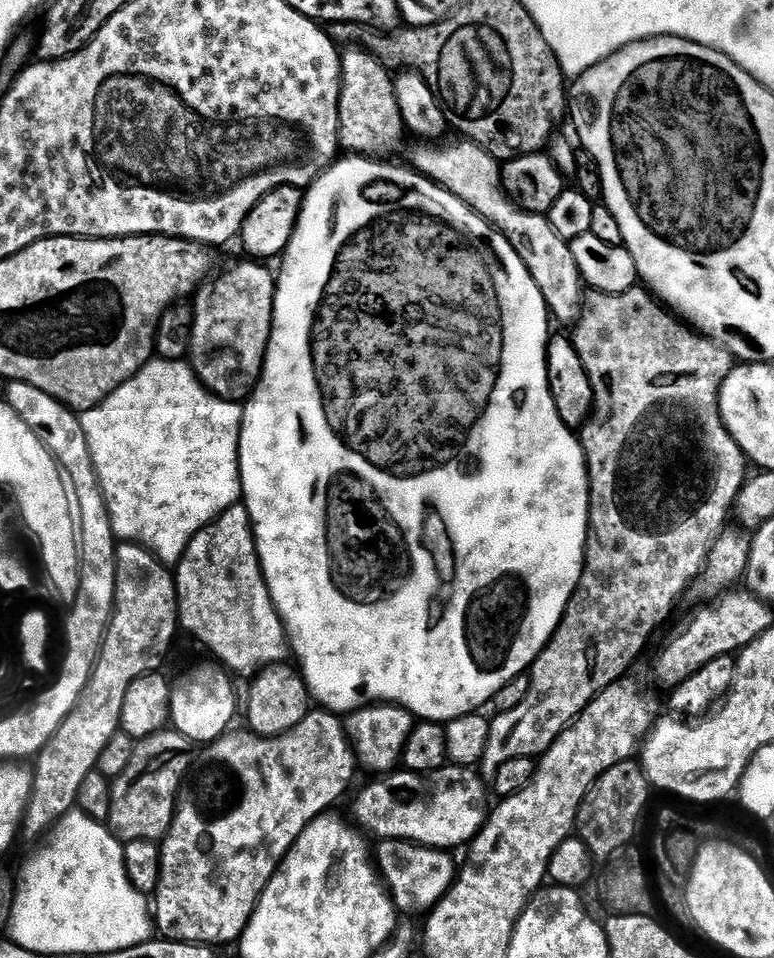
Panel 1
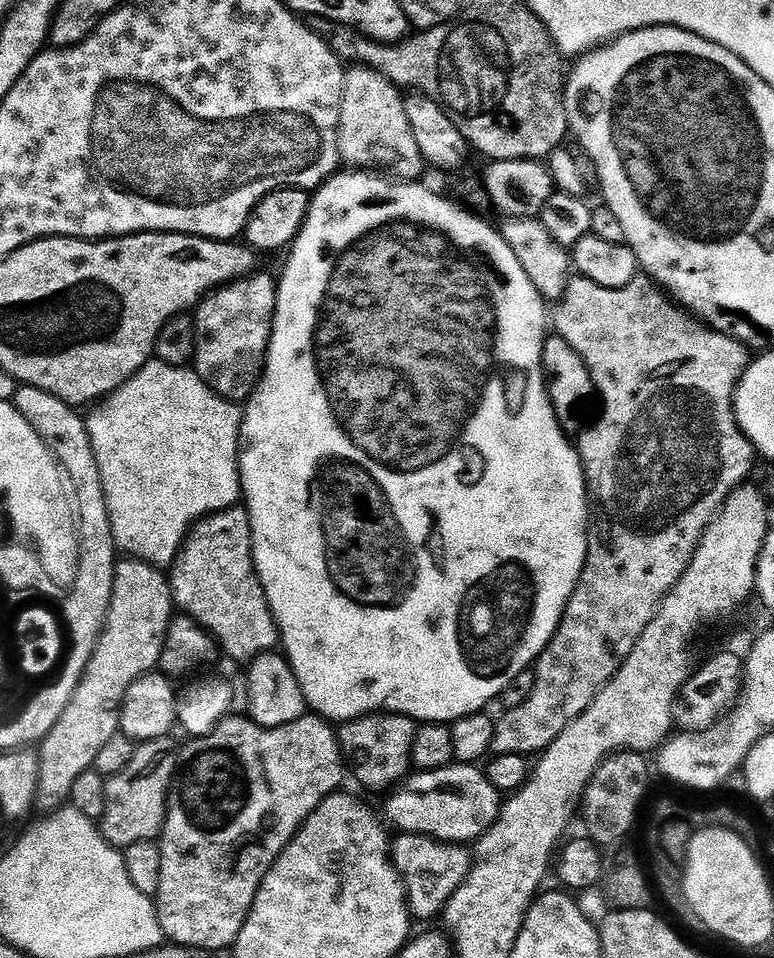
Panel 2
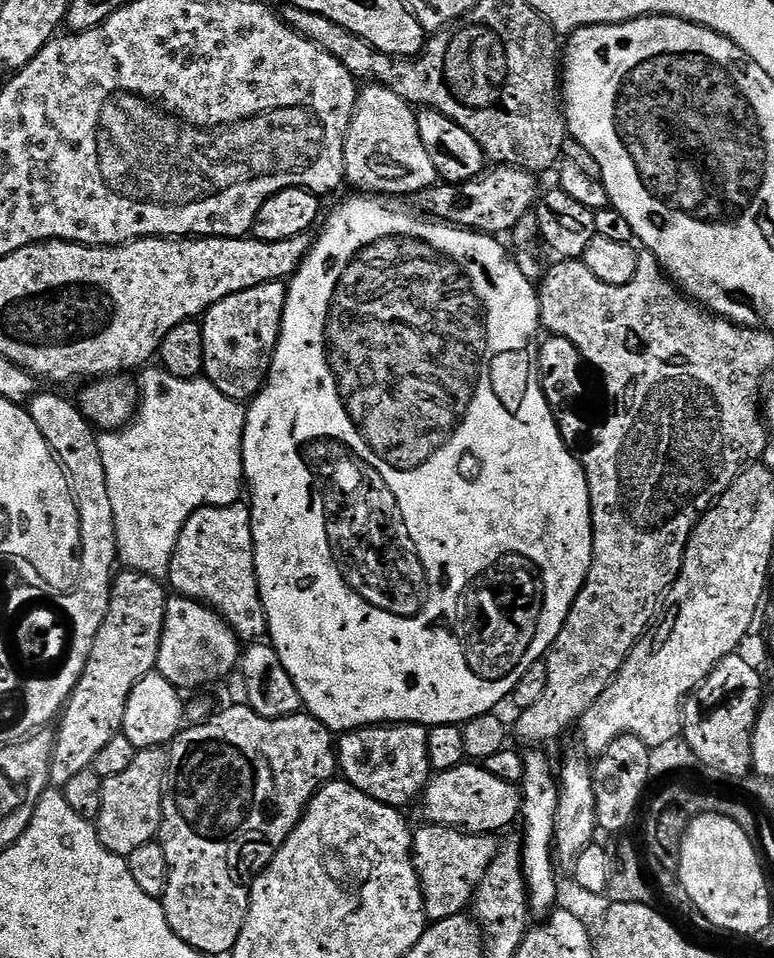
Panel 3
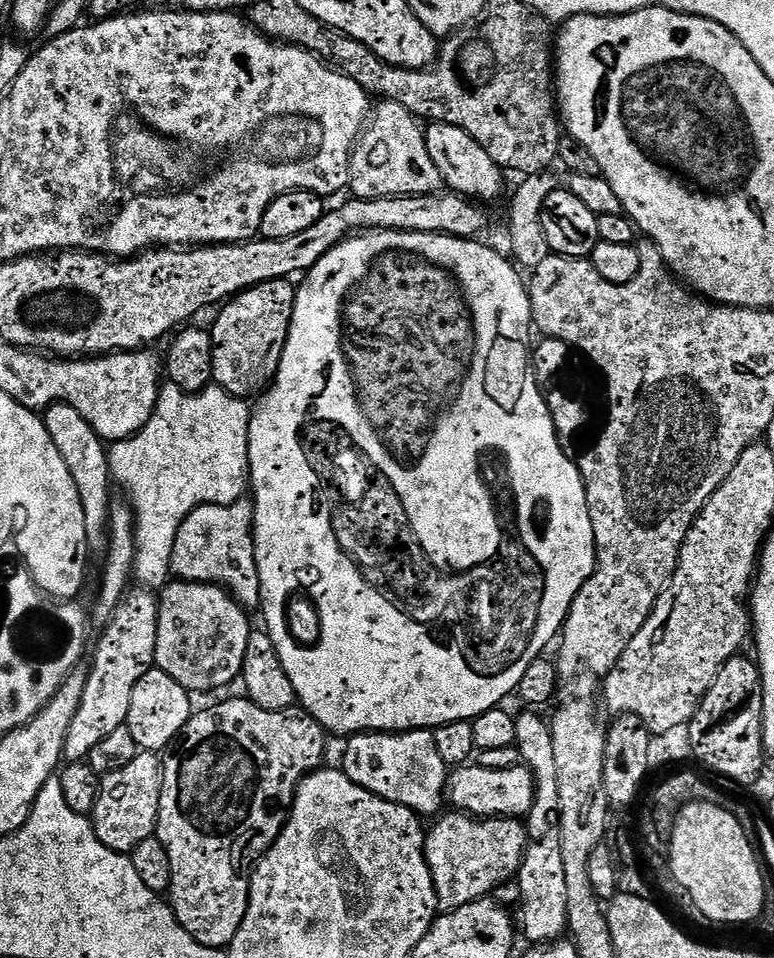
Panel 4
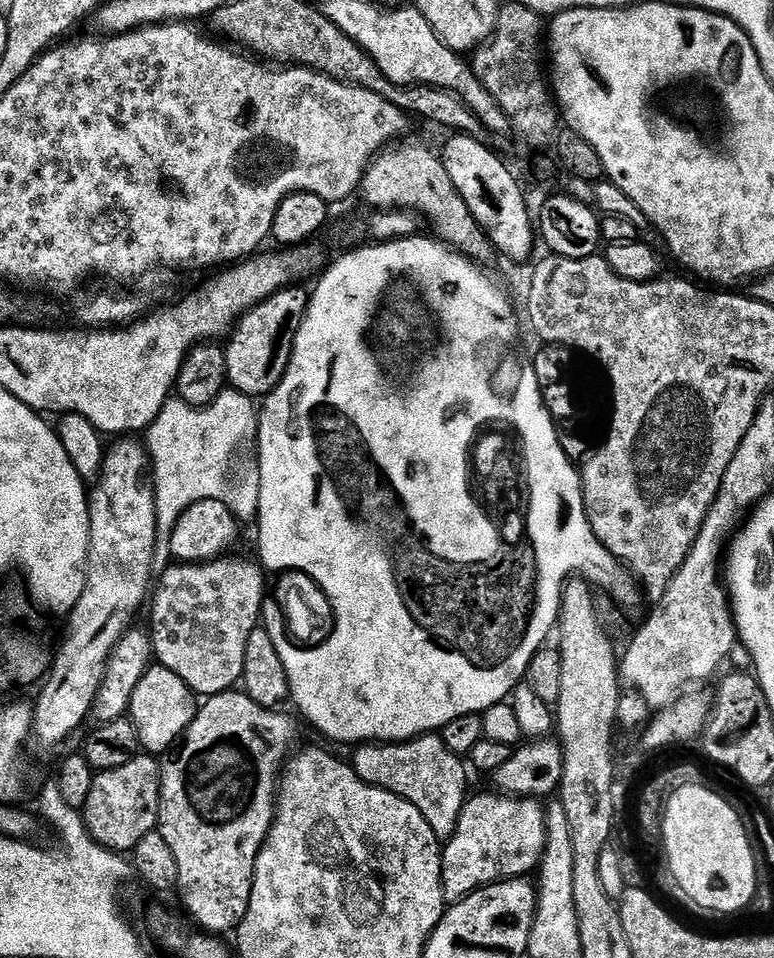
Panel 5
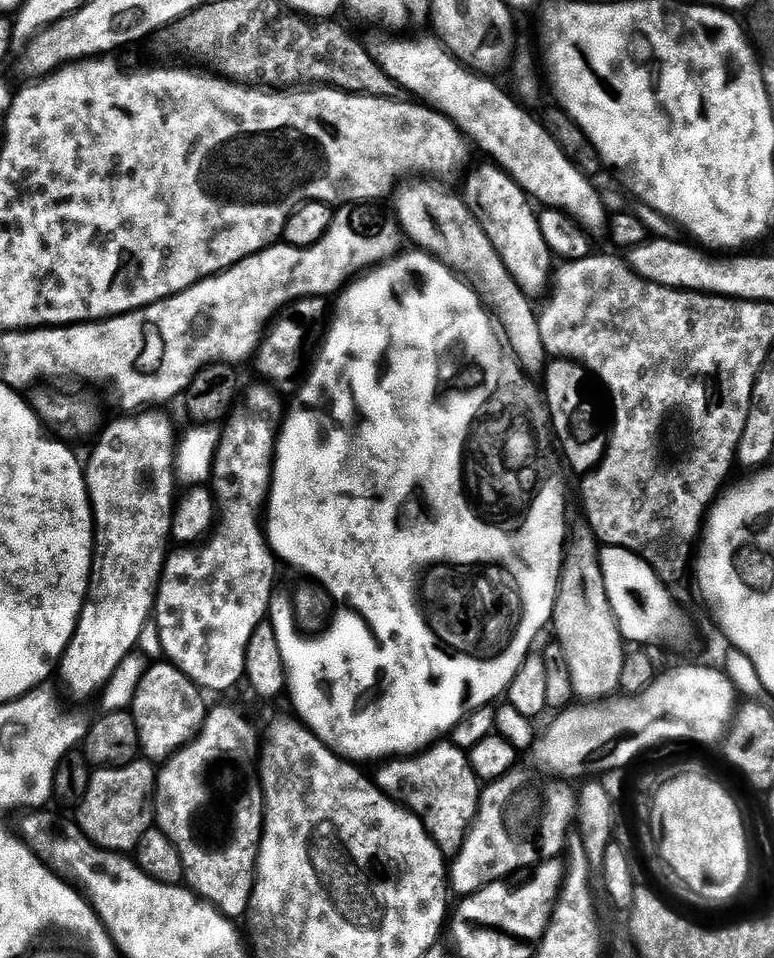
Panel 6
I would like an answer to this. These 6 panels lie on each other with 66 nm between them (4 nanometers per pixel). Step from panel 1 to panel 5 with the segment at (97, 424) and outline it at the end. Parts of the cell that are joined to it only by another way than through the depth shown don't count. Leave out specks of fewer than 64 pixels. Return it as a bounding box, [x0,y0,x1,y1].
[146,390,260,568]

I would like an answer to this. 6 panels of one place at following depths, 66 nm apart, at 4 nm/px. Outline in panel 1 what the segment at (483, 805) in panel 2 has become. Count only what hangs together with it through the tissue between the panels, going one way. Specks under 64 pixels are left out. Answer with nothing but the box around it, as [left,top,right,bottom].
[356,766,490,850]

